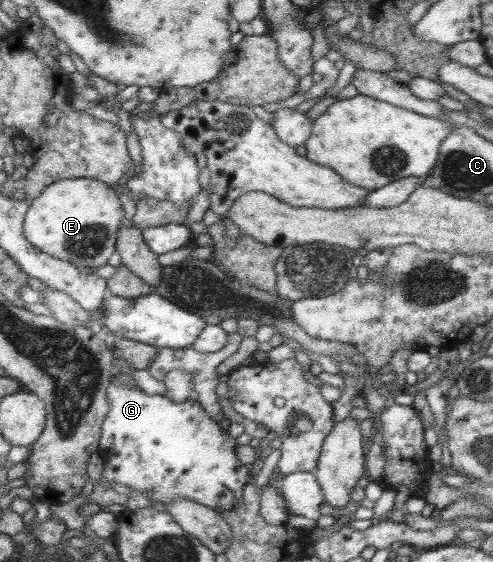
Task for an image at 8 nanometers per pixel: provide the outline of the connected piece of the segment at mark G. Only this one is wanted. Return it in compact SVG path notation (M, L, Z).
M116 378L110 381L106 394L110 411L101 425L98 447L105 461L101 475L108 484L112 485L114 479L130 489L148 493L150 501L160 501L163 505L176 498L188 498L219 514L240 502L244 486L250 479L250 469L236 457L236 439L210 419L195 396L176 403L162 394L149 395L139 387L126 387Z

